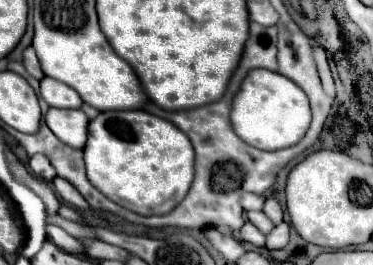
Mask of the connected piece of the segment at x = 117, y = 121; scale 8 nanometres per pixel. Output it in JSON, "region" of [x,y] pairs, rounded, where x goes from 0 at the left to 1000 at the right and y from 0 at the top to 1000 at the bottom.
{"region":[[[282,419],[239,457],[228,540],[233,675],[303,766],[373,811],[442,811],[501,736],[517,683],[517,555],[464,464],[389,419]]]}

